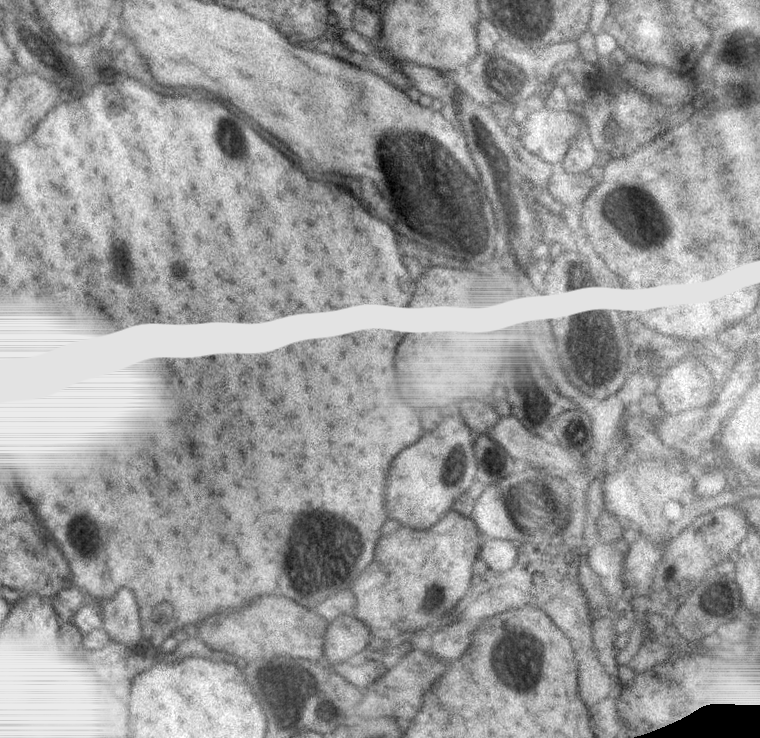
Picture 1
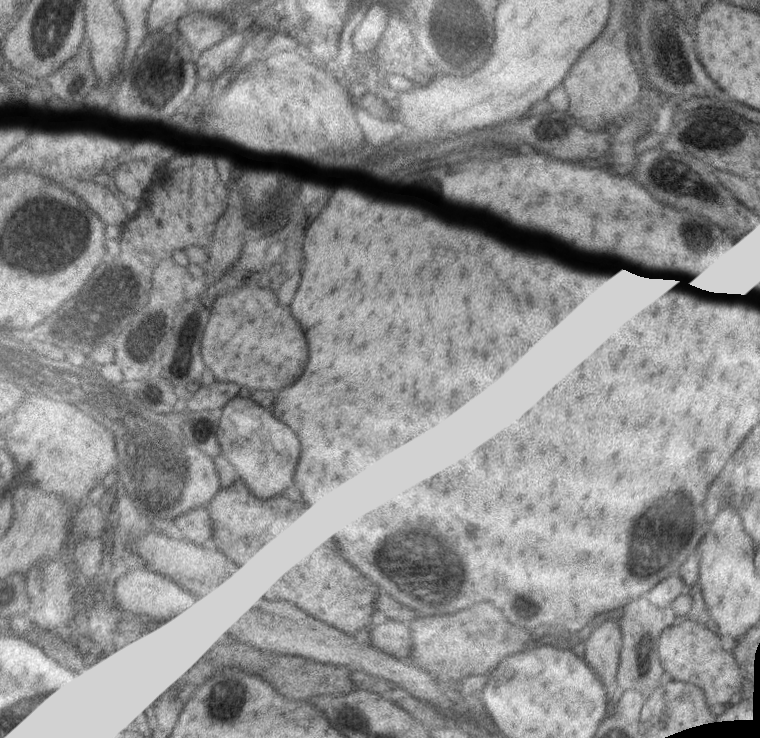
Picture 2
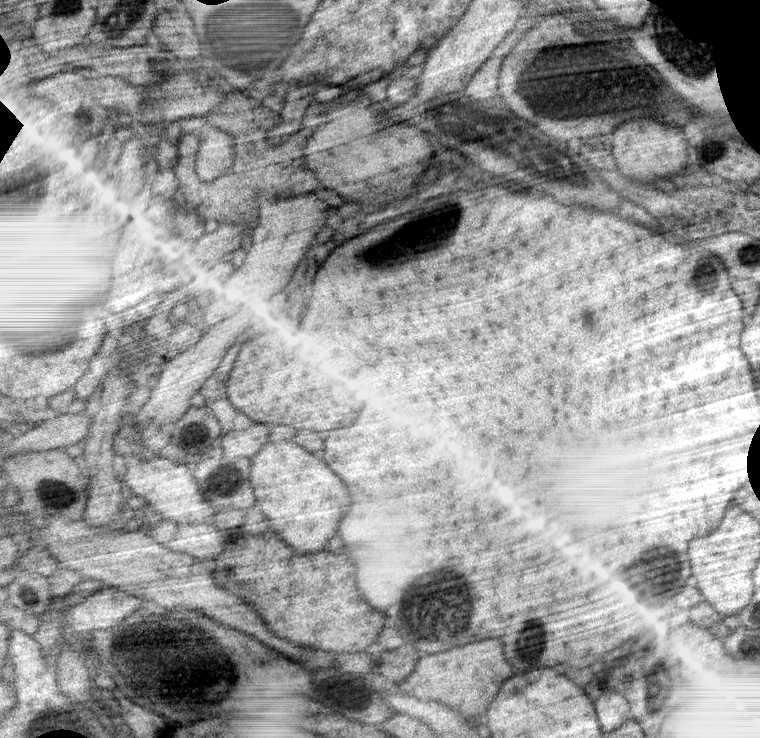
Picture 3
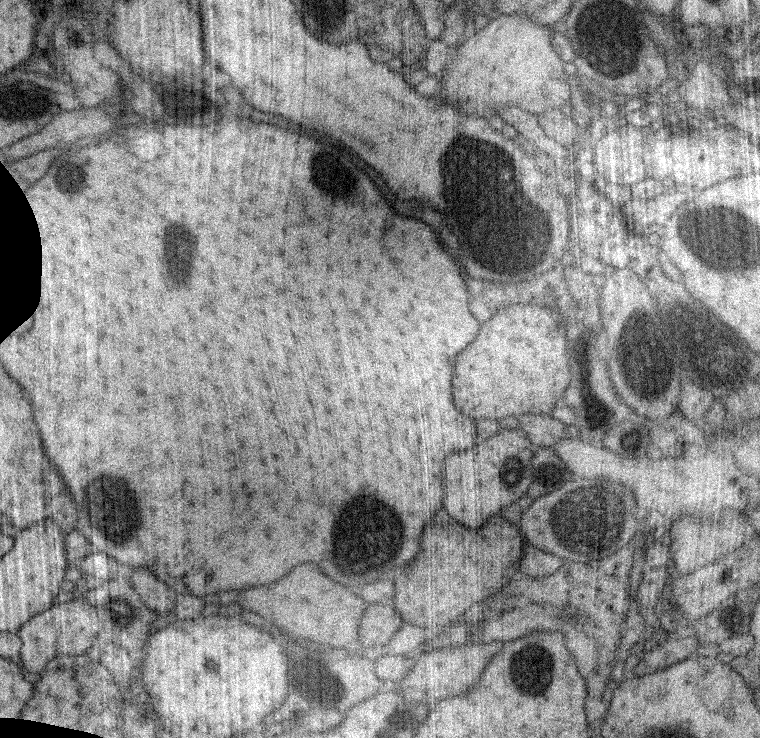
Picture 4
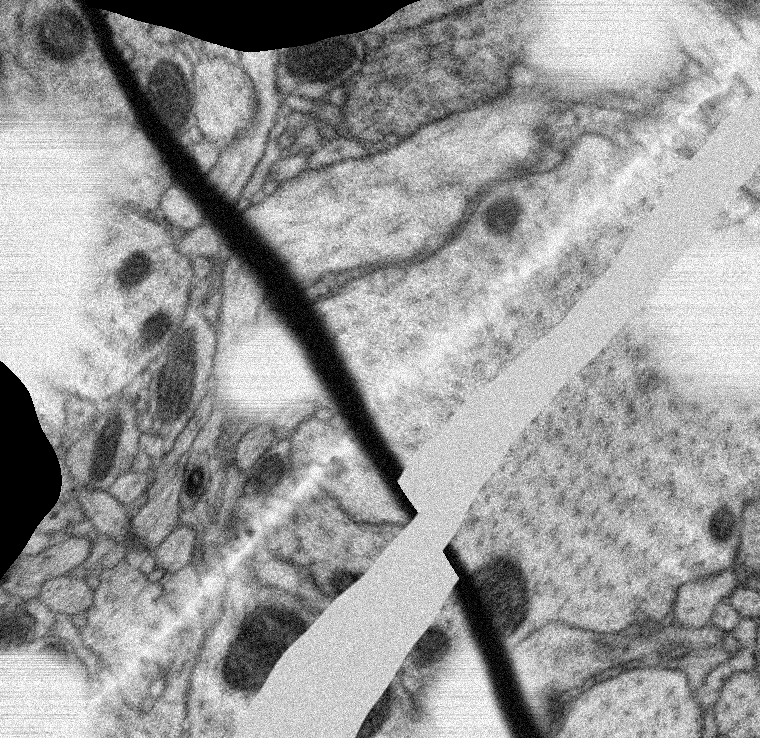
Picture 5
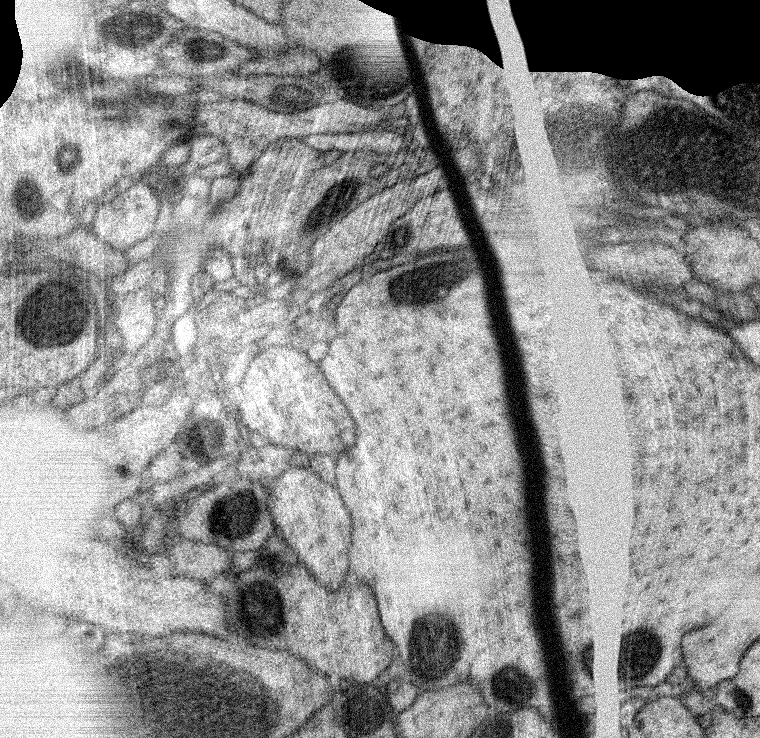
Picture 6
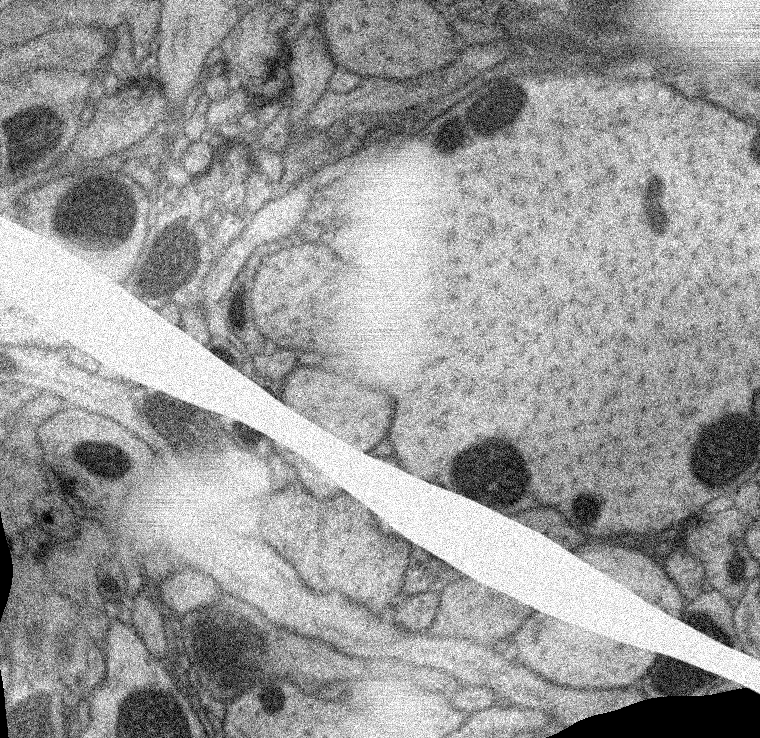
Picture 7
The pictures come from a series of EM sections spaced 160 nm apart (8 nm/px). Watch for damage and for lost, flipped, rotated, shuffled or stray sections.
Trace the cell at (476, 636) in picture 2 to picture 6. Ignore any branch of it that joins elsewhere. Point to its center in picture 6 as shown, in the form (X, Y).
(443, 725)

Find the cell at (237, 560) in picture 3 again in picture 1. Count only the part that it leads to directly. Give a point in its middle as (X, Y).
(415, 577)

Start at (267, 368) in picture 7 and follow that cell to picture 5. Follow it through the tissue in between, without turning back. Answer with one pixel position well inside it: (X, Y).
(288, 420)

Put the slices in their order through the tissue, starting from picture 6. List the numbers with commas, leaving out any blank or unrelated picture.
6, 3, 7, 2, 4, 1, 5

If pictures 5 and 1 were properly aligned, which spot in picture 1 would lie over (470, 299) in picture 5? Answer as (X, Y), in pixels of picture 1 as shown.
(257, 202)

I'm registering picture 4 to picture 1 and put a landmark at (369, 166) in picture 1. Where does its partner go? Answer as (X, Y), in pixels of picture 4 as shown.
(442, 196)

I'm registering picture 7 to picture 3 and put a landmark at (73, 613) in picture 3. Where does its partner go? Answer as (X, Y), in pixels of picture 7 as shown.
(145, 589)

